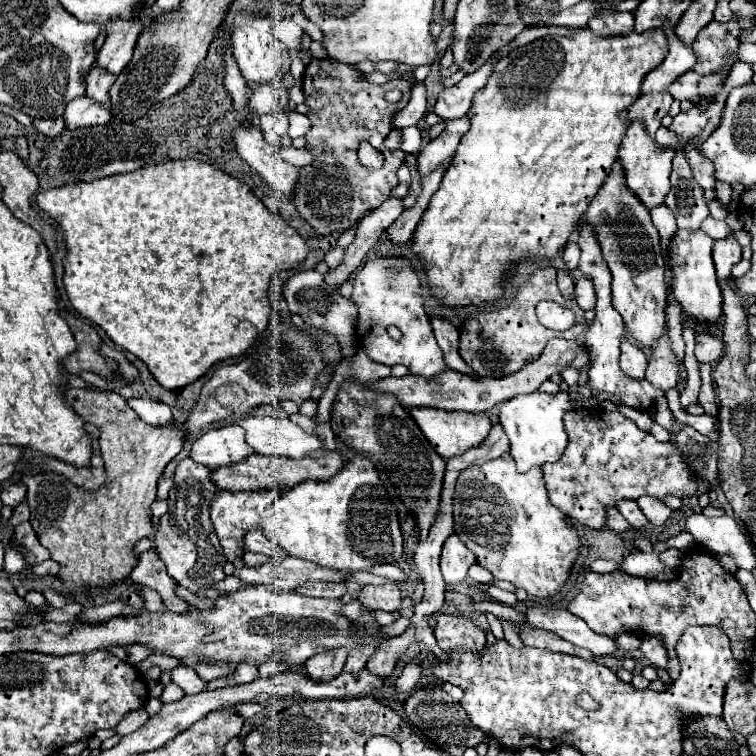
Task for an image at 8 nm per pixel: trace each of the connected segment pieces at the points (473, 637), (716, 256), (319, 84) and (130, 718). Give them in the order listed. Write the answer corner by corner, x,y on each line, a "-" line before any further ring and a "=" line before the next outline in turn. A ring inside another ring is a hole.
439,614
433,630
441,650
481,650
485,646
485,632
471,618
461,614
=
733,236
715,240
713,244
713,260
715,260
715,270
719,280
731,278
731,268
741,260
741,246
=
323,58
323,60
313,60
305,68
305,74
303,74
303,92
305,92
305,104
309,104
313,108
307,114
309,120
311,120
311,130
305,134
305,140
307,140
307,148
313,152
315,160
307,168
301,168
299,170
301,172
301,184
297,184
297,200
293,200
293,204
297,206
299,214
319,234
329,236
329,234
347,230
367,210
373,210
373,208
381,206
383,200
389,198
391,190
399,184
397,170
405,162
405,152
391,152
391,150
387,150
383,146
383,140
393,130
393,116
395,116
395,112
399,112
401,108
407,106
409,94
411,94
411,84
409,84
407,78
391,80
387,84
371,84
371,82
365,80
365,74
361,70
357,70
355,66
341,64
341,62
335,62
331,58
-
393,88
401,90
401,94
403,94
403,98
399,102
395,102
395,104
391,104
391,102
385,100
385,92
389,92
-
363,140
369,142
379,152
383,152
383,156
385,156
383,168
375,170
375,168
367,168
367,166
363,166
359,162
357,148
359,148
359,142
363,142
=
145,708
133,710
133,712
129,712
129,714
125,716
125,720
121,720
121,722
117,724
115,732
117,732
117,734
121,734
121,736
131,734
131,732
135,732
137,728
141,728
147,720
149,720
149,714
147,714
147,710
145,710

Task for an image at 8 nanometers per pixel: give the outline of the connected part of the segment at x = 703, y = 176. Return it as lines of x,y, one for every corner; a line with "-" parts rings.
695,144
685,146
685,154
687,160
693,168
693,176
695,180
701,184
701,188
705,190
705,200
713,200
715,198
715,176
713,176
713,164
709,160
705,160
707,156
701,154
701,148

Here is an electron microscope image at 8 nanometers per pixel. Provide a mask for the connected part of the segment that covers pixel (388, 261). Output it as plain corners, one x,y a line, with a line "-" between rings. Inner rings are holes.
407,256
371,258
357,268
353,288
355,290
351,298
359,304
356,336
359,338
359,346
373,362
385,366
403,364
409,368
411,374
423,376
427,380
447,370
445,356
441,354
441,348
433,336
433,328
423,306
423,286
413,258
-
391,324
401,330
403,334
401,340
393,340
387,334
385,326

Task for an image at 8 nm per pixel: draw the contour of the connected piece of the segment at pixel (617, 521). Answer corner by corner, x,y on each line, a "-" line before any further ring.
607,506
605,508
605,516
607,516
607,526
615,532
627,532
631,530
631,524
627,524
627,520
621,516
621,512
615,506

